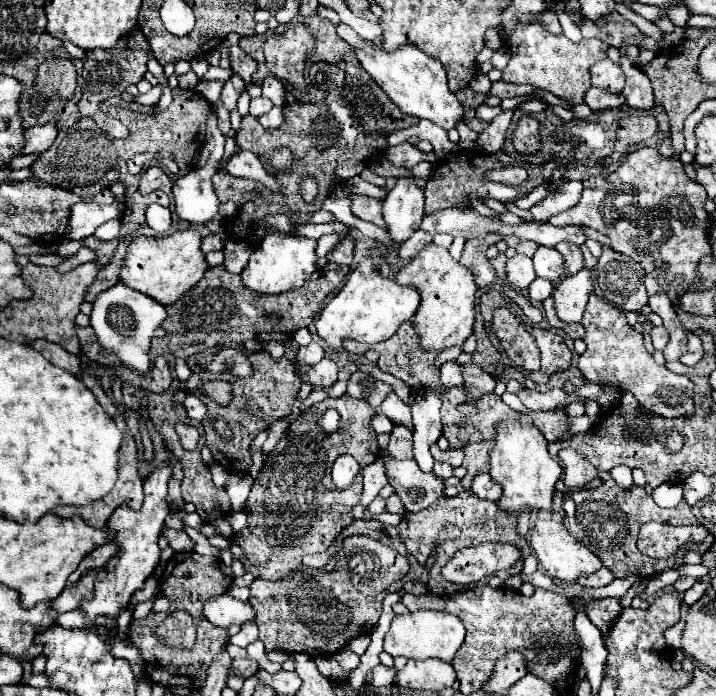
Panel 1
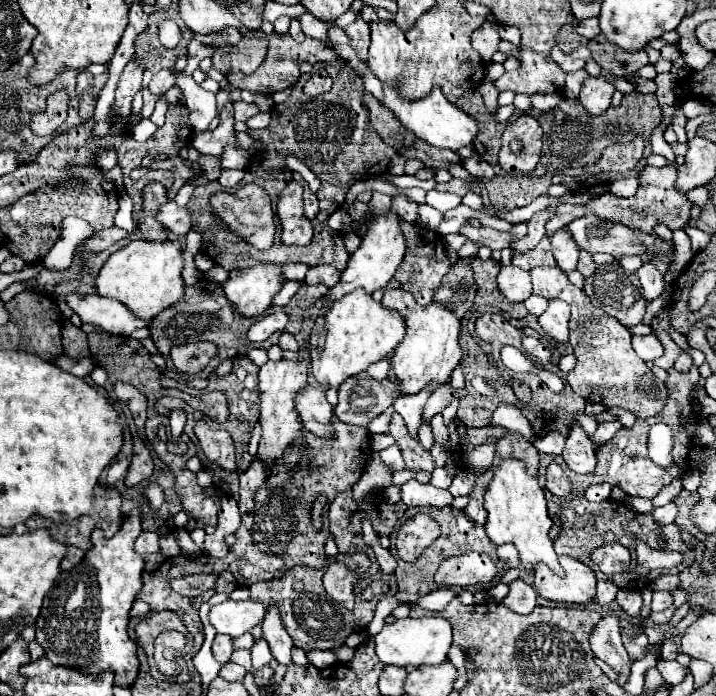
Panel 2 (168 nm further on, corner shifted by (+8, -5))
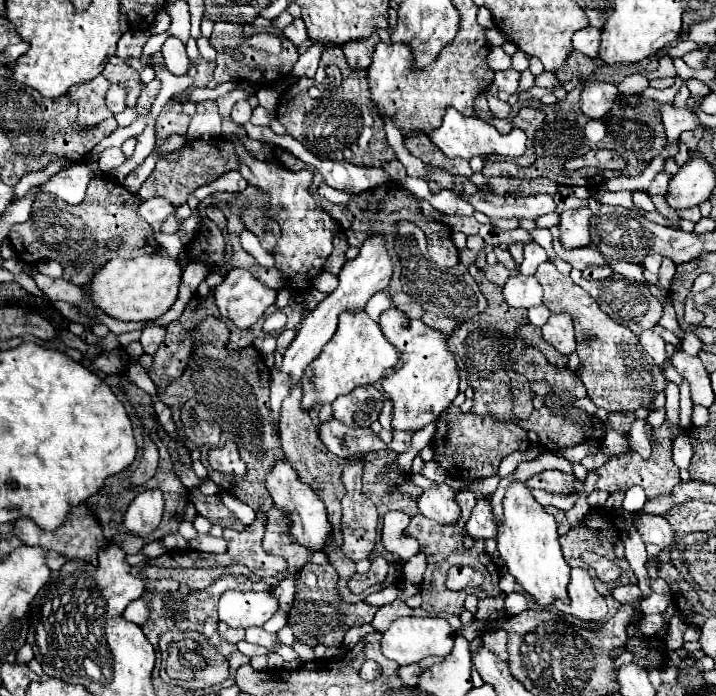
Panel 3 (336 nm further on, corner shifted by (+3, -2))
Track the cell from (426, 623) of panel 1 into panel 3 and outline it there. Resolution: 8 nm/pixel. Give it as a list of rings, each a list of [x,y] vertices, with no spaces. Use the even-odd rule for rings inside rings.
[[[405,616],[395,620],[387,632],[383,632],[381,638],[381,652],[389,658],[395,660],[399,666],[407,666],[413,662],[419,662],[421,658],[427,656],[439,656],[445,658],[453,650],[453,630],[447,622],[447,618],[441,616]]]

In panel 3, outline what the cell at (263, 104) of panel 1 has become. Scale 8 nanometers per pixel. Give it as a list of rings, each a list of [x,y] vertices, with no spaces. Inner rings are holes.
[[[239,100],[239,102],[233,106],[231,118],[233,118],[237,124],[245,124],[245,122],[249,122],[251,114],[253,114],[253,108],[249,106],[249,102],[247,102],[247,100]]]

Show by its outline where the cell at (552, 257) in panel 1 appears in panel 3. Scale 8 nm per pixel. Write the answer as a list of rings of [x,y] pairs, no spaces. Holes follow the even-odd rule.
[[[553,262],[539,264],[535,272],[539,284],[543,286],[543,304],[551,312],[569,312],[575,324],[577,336],[577,354],[581,360],[579,378],[587,388],[589,398],[607,412],[623,412],[637,410],[649,406],[659,392],[665,390],[665,376],[659,366],[641,350],[637,336],[623,324],[615,322],[609,314],[605,314],[597,302],[577,286],[569,276],[561,274]]]

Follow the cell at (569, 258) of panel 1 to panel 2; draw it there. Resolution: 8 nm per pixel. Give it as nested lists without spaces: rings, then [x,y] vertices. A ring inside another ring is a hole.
[[[564,227],[564,229],[556,231],[550,239],[552,239],[552,251],[554,251],[554,259],[558,261],[558,267],[560,267],[564,273],[574,271],[574,269],[576,269],[576,263],[578,263],[580,247],[578,247],[576,241],[572,239],[570,231]]]

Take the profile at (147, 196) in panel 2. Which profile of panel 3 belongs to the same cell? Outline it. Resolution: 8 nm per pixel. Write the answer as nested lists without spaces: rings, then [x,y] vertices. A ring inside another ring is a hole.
[[[109,176],[93,178],[93,182],[89,182],[87,196],[79,206],[69,206],[67,202],[61,202],[49,194],[41,194],[33,202],[29,220],[11,226],[9,244],[13,242],[11,246],[21,262],[37,264],[41,260],[57,260],[65,268],[65,280],[85,286],[91,282],[97,268],[115,256],[135,258],[159,250],[153,226],[139,216],[136,204],[123,203],[123,198],[133,196]],[[115,236],[121,236],[121,246],[119,250],[109,250],[105,242]]]

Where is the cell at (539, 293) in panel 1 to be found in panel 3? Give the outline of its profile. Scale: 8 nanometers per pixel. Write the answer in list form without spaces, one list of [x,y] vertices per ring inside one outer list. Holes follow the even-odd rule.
[[[543,304],[541,306],[535,306],[535,308],[529,308],[529,322],[535,324],[535,326],[543,326],[549,316],[551,316],[551,312]]]

